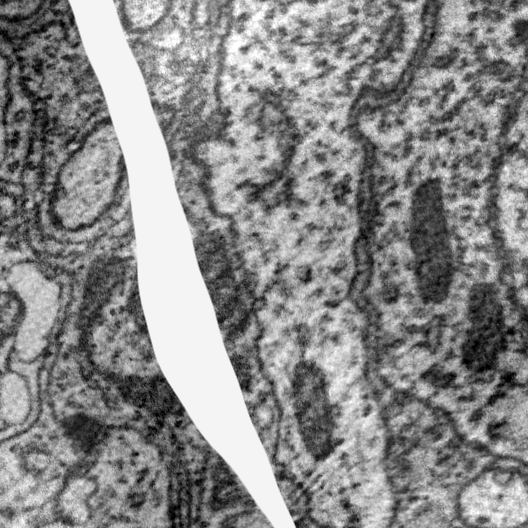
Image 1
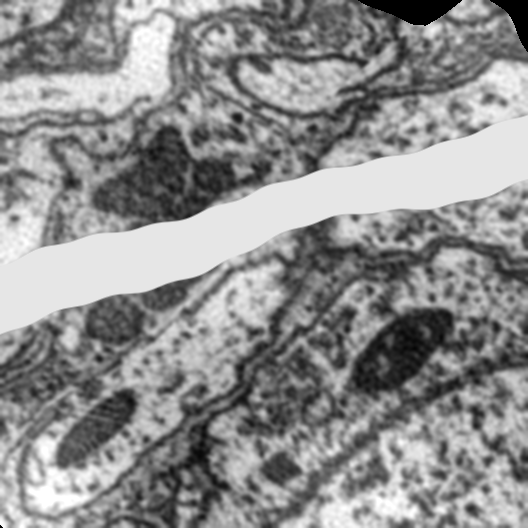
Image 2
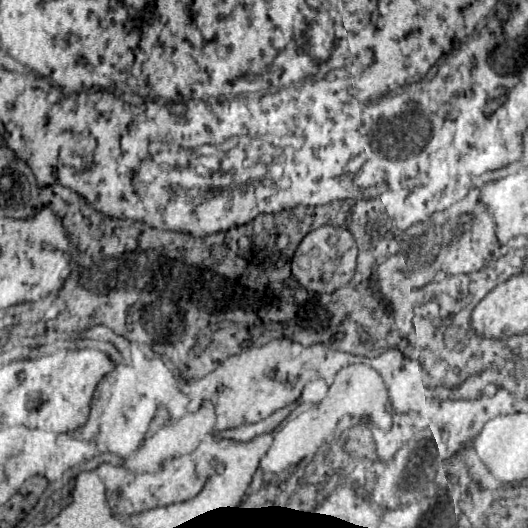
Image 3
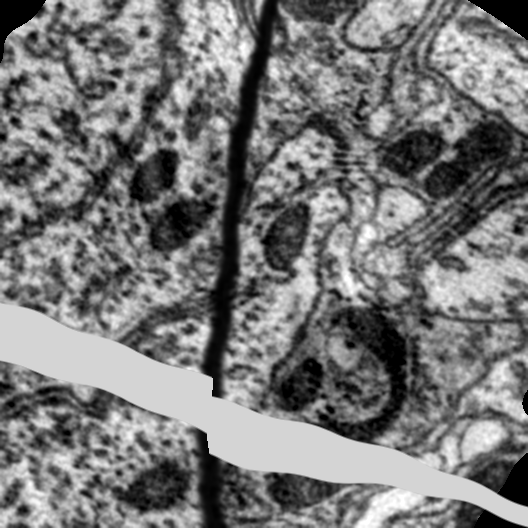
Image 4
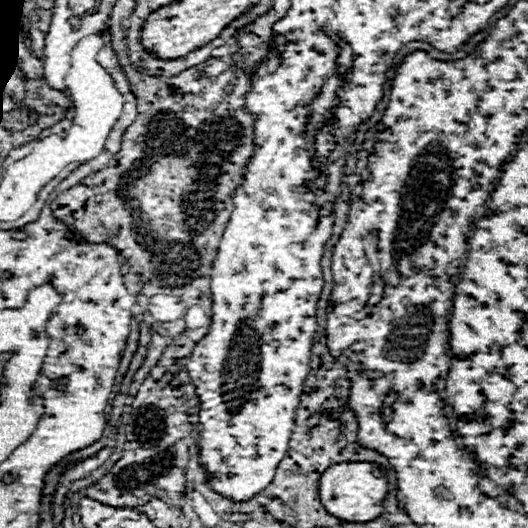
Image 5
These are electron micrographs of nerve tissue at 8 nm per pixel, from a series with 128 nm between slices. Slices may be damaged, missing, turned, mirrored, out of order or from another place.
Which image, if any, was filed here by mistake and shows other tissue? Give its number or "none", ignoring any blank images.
none

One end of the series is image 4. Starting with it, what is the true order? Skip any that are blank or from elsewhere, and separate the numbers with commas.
4, 1, 5, 2, 3

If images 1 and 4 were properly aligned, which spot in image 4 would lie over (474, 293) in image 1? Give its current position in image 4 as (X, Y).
(162, 186)

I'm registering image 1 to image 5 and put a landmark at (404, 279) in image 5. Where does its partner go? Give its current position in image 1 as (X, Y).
(450, 293)

